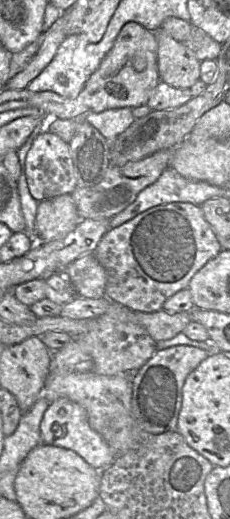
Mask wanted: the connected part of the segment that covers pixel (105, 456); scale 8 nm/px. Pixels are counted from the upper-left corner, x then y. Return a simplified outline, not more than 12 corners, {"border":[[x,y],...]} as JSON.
{"border":[[68,398],[49,404],[42,443],[72,450],[99,471],[116,459]]}

